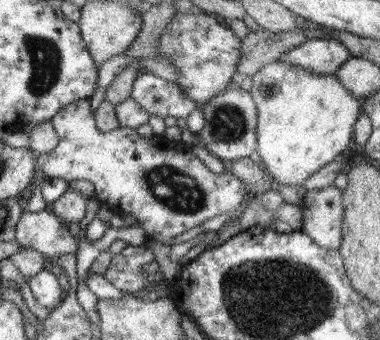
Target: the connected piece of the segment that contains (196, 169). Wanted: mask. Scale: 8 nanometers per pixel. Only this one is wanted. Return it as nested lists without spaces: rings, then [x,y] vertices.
[[[90,98],[77,99],[61,108],[51,119],[51,125],[59,135],[59,144],[49,154],[41,154],[36,158],[36,166],[43,170],[48,178],[61,178],[67,182],[72,180],[88,180],[93,184],[96,197],[113,213],[131,214],[145,229],[148,238],[171,246],[171,238],[183,234],[203,221],[225,213],[238,213],[248,200],[250,192],[244,182],[229,169],[222,174],[215,174],[190,149],[186,141],[172,141],[162,135],[151,139],[141,137],[133,128],[120,127],[111,132],[99,132],[95,114],[92,113]]]

